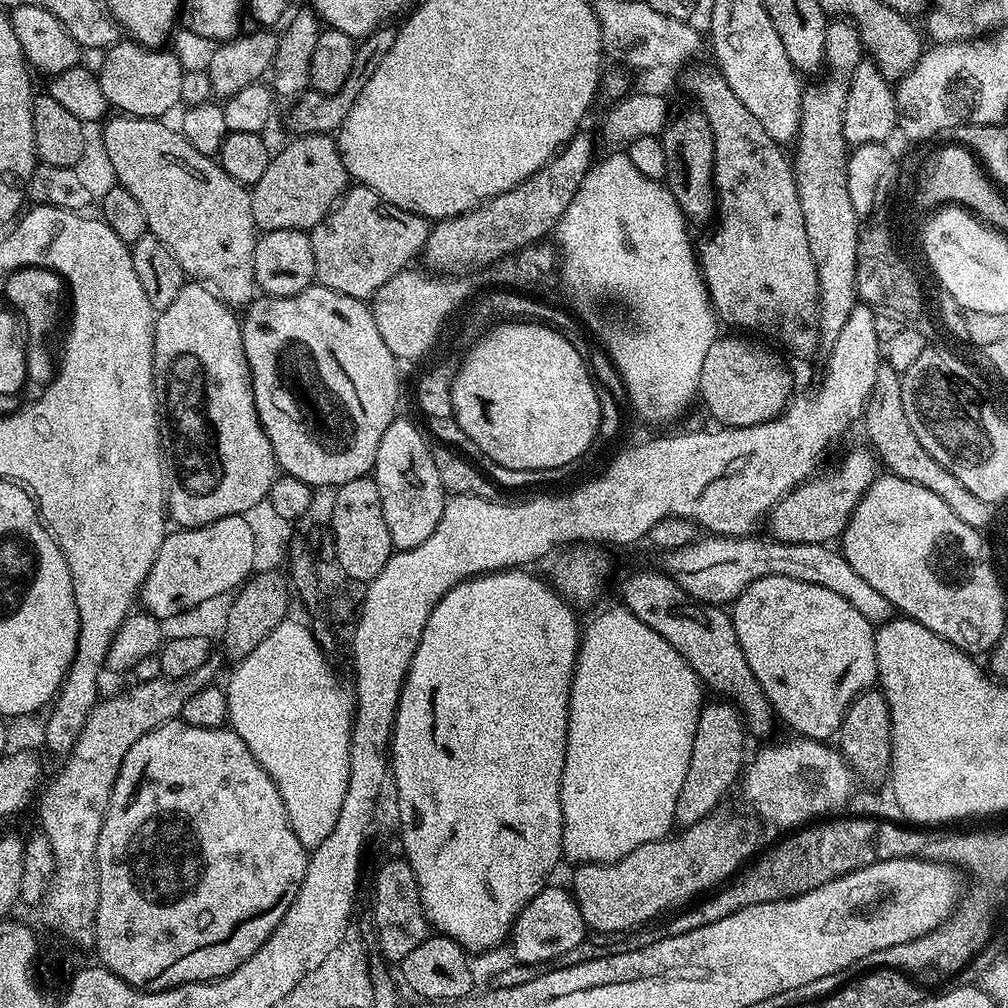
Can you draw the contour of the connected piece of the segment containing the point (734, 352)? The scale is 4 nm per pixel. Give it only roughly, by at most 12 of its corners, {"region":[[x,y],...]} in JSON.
{"region":[[713,339],[697,388],[715,423],[773,420],[794,394],[775,349]]}

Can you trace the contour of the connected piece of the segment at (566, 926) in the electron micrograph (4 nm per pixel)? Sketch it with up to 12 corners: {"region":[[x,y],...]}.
{"region":[[545,886],[512,923],[524,964],[572,952],[586,925],[567,887]]}

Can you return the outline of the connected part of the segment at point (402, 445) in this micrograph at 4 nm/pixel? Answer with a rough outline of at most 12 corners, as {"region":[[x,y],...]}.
{"region":[[397,418],[374,479],[393,545],[422,546],[446,493],[432,448]]}

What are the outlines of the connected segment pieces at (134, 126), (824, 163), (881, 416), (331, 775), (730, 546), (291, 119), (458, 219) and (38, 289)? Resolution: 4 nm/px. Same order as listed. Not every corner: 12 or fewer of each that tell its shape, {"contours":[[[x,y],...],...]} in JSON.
{"contours":[[[118,114],[117,183],[187,277],[246,308],[251,191],[158,118]],[[829,19],[828,77],[803,89],[796,189],[828,342],[858,303],[862,220],[844,111],[865,56]],[[881,363],[864,409],[867,443],[891,475],[938,494],[984,530],[993,505],[918,442],[900,377]],[[283,620],[233,667],[227,723],[305,850],[350,782],[354,692]],[[705,535],[663,571],[706,604],[798,578],[842,594],[874,626],[892,603],[826,544]],[[397,29],[363,37],[337,92],[309,90],[288,112],[296,136],[339,132]],[[577,131],[549,164],[431,225],[422,260],[468,274],[543,241],[593,163]],[[11,272],[4,292],[28,337],[27,379],[46,386],[56,360],[46,346],[63,277]]]}

